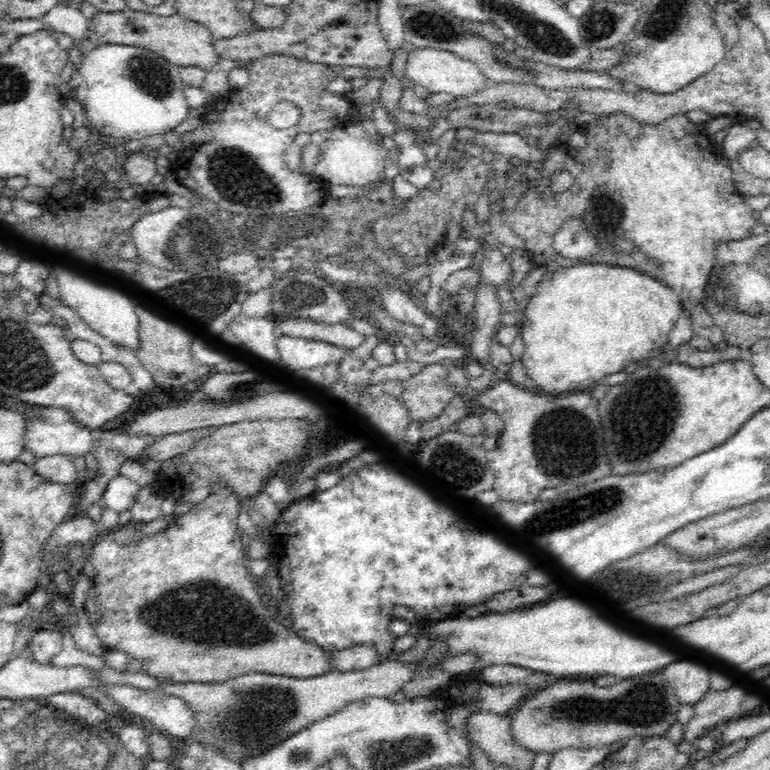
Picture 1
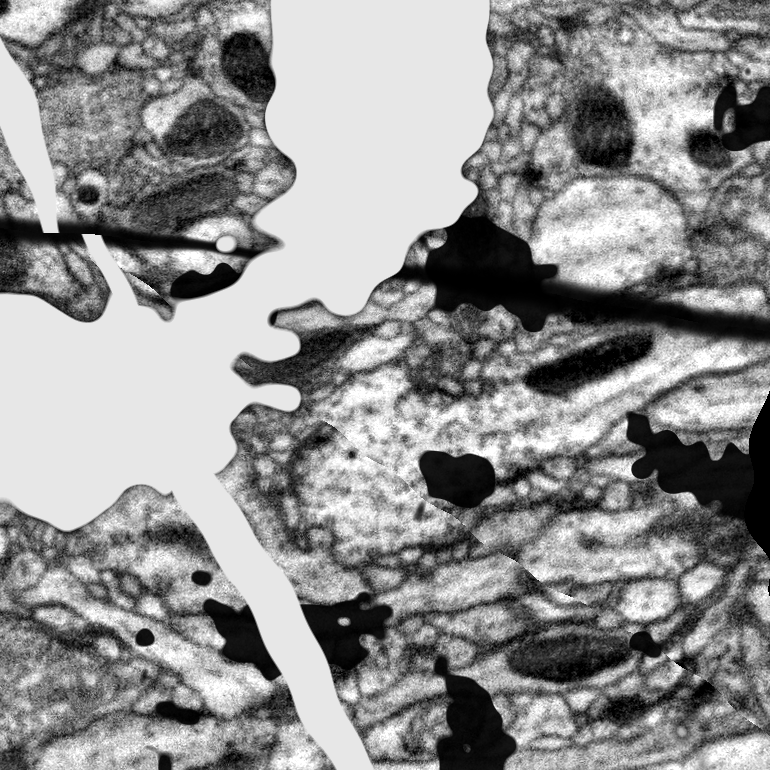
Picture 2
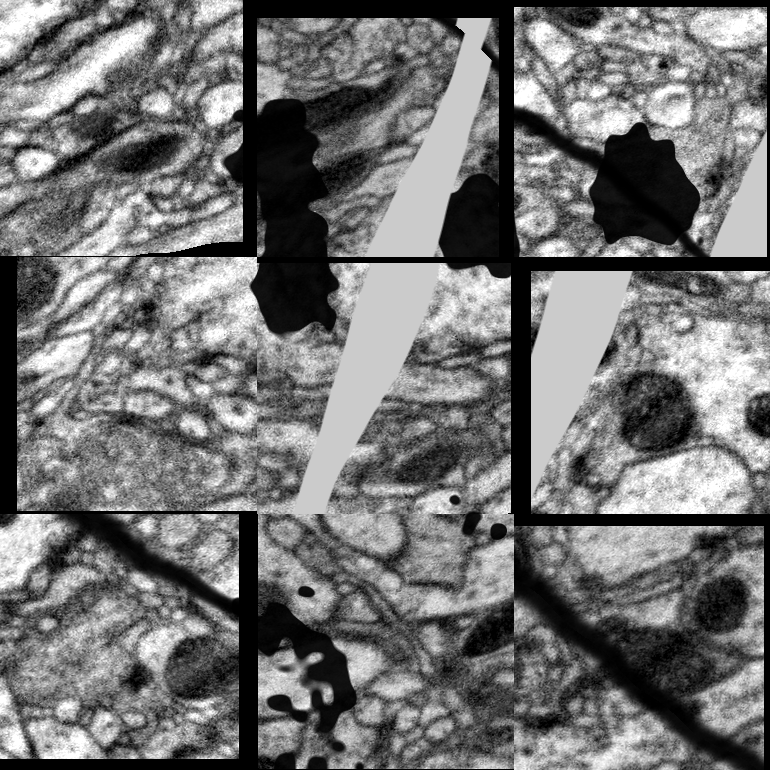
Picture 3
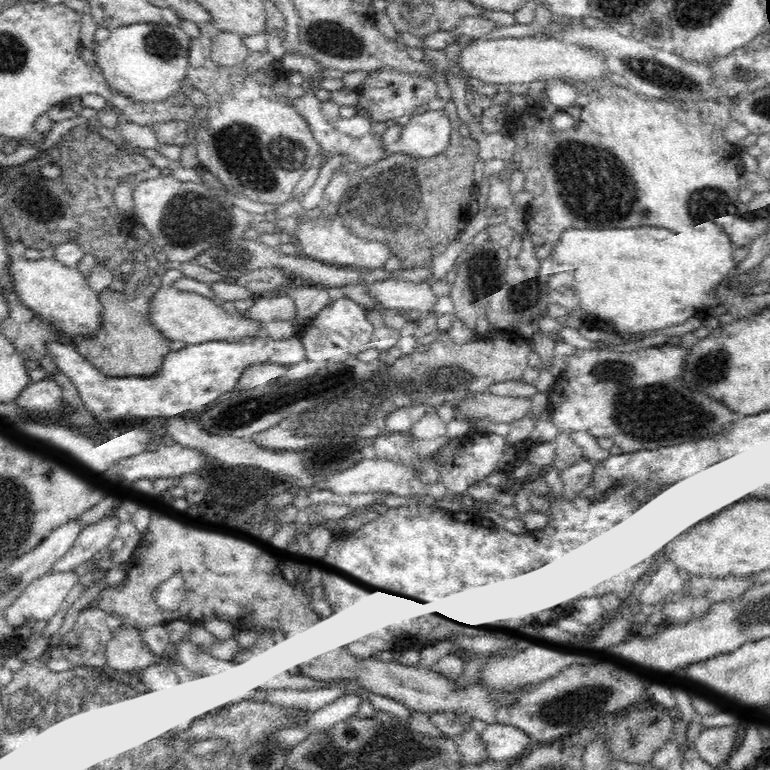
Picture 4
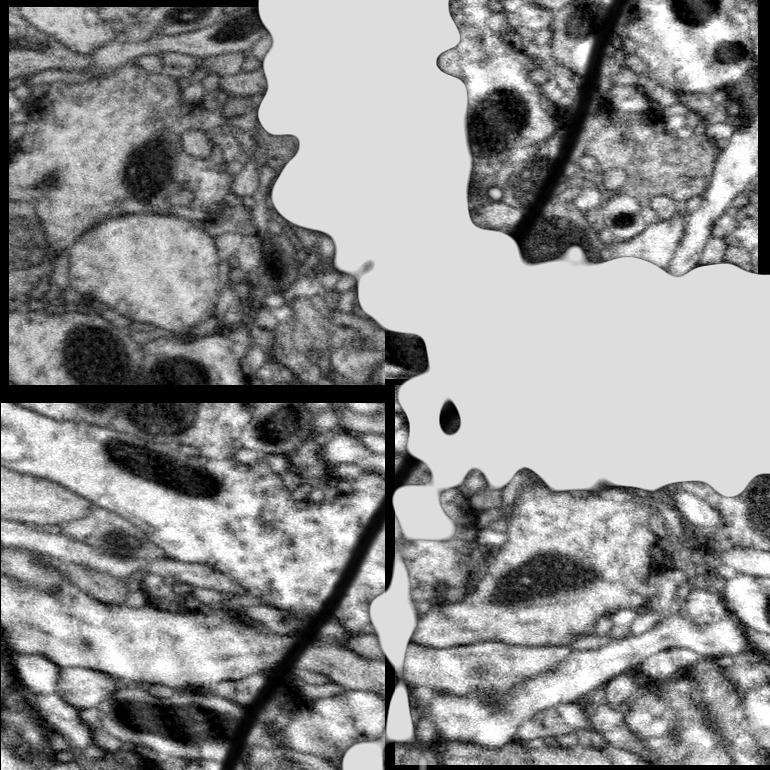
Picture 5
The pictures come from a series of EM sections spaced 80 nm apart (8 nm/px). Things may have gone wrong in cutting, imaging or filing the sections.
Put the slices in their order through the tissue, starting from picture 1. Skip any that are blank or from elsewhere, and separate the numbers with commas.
1, 5, 2, 3, 4

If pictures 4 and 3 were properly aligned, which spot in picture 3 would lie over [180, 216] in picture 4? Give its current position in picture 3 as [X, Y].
[183, 661]

